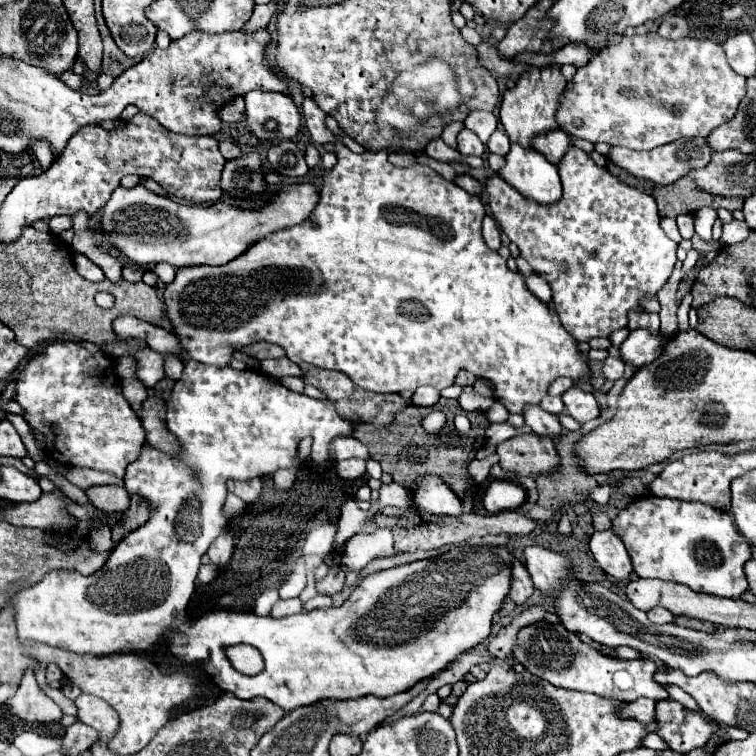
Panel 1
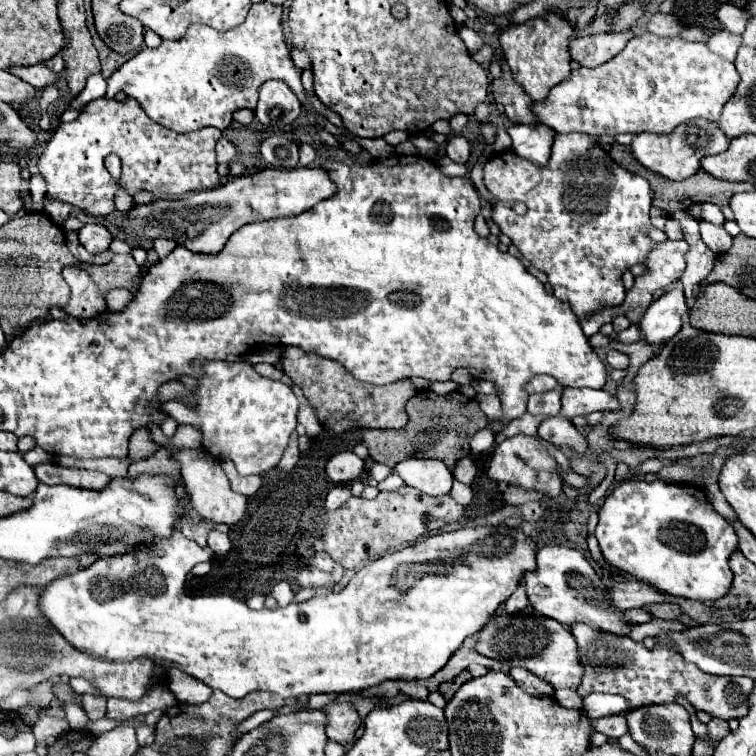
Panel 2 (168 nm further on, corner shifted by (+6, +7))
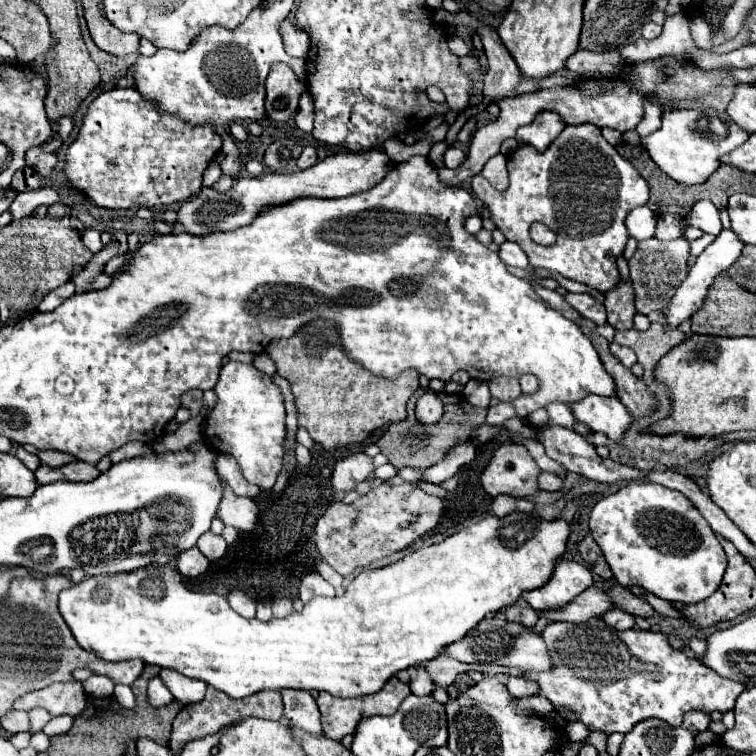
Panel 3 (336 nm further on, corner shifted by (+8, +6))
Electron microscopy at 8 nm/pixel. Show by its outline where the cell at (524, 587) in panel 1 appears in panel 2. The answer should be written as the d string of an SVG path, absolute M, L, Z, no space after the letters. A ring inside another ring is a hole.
M520 584L520 586L516 588L516 592L506 600L506 610L508 610L510 614L514 614L514 612L524 610L524 608L526 608L526 604L528 604L526 590L524 590L524 584Z

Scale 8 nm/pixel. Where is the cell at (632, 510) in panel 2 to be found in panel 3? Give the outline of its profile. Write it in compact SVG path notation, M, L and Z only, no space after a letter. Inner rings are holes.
M634 483L620 489L614 495L604 497L590 511L590 533L592 539L600 545L608 567L614 573L614 579L624 587L644 587L660 599L672 603L698 603L710 597L726 571L726 555L718 543L714 531L700 515L700 511L680 493L654 483Z

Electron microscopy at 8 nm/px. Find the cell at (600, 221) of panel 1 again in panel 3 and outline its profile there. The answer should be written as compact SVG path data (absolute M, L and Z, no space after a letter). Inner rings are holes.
M592 123L566 125L544 153L530 145L520 145L510 153L508 173L510 185L504 191L494 189L482 175L472 179L472 189L478 199L488 205L492 221L504 237L526 251L530 265L550 269L556 275L580 281L600 293L616 287L620 279L616 257L624 251L630 237L624 221L634 207L648 201L648 185L644 177L602 137L600 129ZM562 169L572 169L572 173L578 175L578 183L568 181L576 177L566 177L570 173ZM534 221L544 223L556 233L554 245L542 247L530 239L528 229Z

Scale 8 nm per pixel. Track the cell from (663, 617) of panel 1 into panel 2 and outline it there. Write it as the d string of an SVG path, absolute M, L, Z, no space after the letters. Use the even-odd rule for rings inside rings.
M632 608L632 610L626 610L624 618L628 618L630 624L642 624L642 622L650 622L652 614L648 614L648 610L644 608Z

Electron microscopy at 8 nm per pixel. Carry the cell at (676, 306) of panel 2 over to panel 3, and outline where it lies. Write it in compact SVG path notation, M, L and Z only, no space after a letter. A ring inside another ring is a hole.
M724 229L724 231L700 253L700 257L696 259L696 263L690 267L688 277L682 281L682 285L678 287L674 299L672 299L670 305L668 305L666 317L668 317L668 325L670 325L670 327L678 327L682 321L690 319L690 317L702 307L702 301L704 301L704 297L706 297L710 285L714 283L714 279L716 279L720 273L724 273L732 263L738 261L738 257L742 255L742 249L744 249L744 243L740 243L738 235L734 235L734 231Z

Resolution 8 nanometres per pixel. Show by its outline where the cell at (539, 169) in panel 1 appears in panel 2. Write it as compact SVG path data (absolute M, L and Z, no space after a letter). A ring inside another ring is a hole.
M510 126L508 134L512 138L512 152L526 158L538 168L544 168L550 160L550 146L556 132L548 126Z

